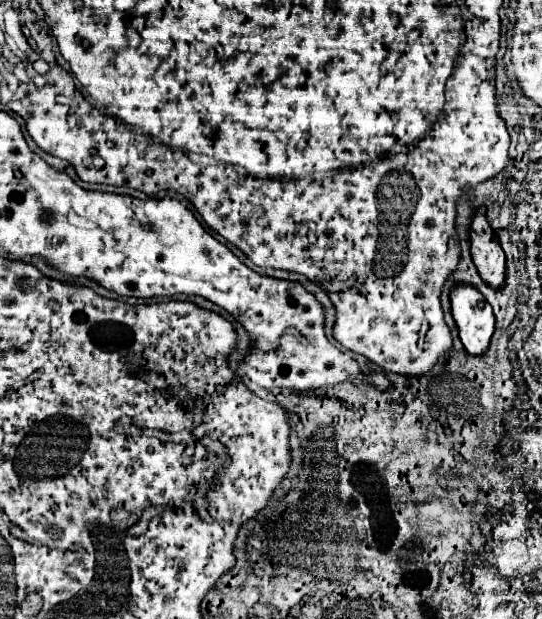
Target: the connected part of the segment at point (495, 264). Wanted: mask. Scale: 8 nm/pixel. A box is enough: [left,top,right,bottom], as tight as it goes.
[469,207,505,289]

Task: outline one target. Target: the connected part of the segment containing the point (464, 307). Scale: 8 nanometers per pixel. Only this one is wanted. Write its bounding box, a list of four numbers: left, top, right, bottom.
[451,283,495,355]

